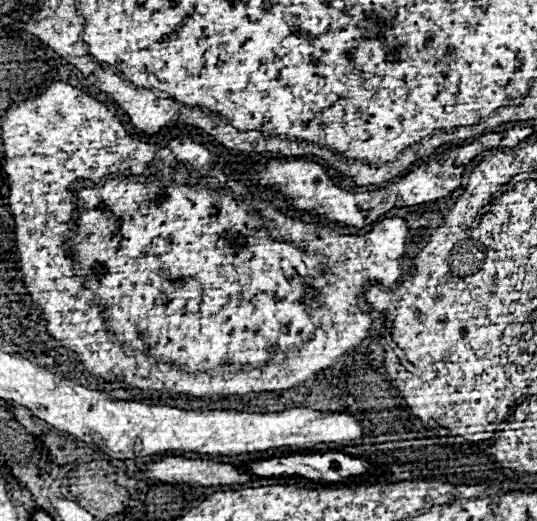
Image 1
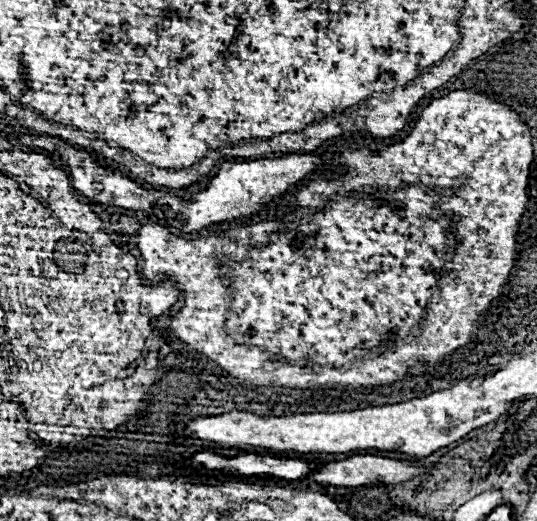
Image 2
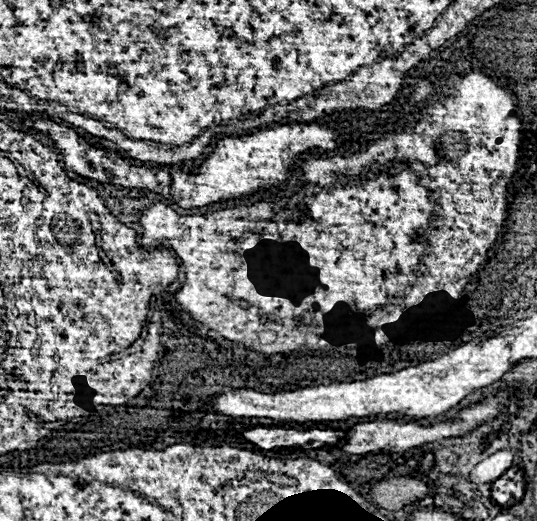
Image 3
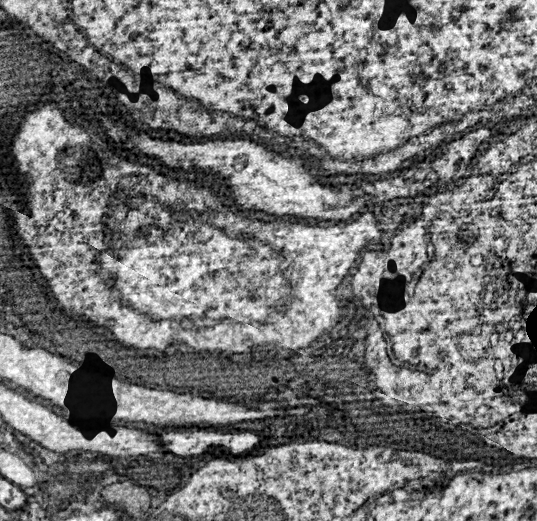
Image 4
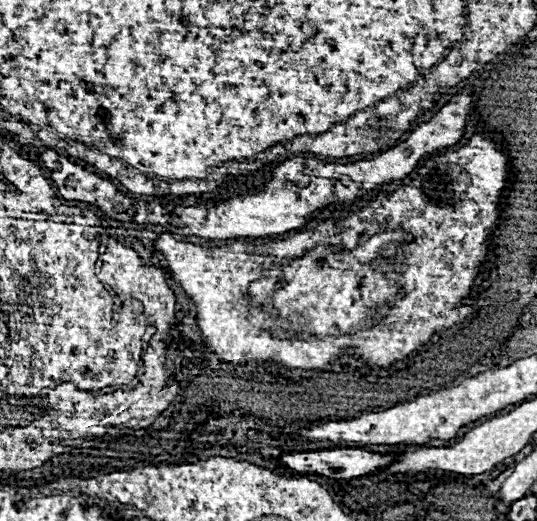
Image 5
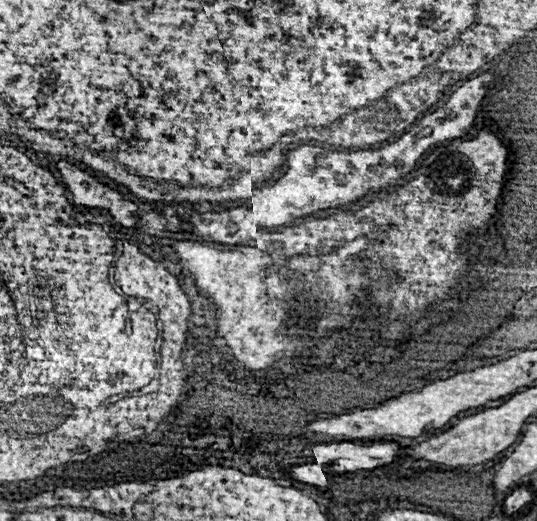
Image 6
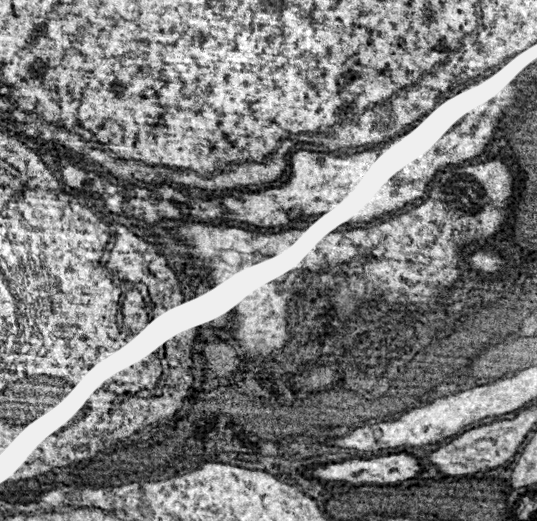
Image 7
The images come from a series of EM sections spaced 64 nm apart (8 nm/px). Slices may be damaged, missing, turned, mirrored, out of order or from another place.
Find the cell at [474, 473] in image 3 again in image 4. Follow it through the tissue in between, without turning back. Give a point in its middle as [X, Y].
[13, 470]

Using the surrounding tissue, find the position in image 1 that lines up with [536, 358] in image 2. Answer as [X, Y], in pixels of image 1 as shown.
[0, 358]

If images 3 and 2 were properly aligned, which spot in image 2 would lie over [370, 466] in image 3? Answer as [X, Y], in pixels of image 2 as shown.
[368, 498]

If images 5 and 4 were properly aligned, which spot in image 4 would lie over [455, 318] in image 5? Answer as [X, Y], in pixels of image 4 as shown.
[71, 296]

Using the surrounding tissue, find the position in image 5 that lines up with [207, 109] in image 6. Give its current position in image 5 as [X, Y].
[195, 103]

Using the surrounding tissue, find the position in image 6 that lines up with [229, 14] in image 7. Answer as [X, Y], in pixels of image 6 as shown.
[232, 12]

